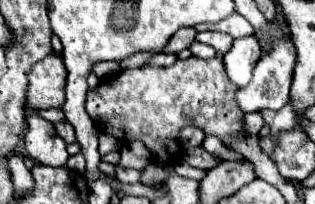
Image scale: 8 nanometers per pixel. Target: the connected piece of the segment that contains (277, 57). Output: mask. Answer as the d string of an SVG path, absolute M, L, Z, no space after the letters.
M284 36L278 38L270 44L270 50L256 62L252 80L246 88L238 90L236 100L240 104L240 108L244 112L258 112L258 110L280 110L286 102L288 102L288 92L290 92L290 82L292 82L292 74L294 74L294 66L296 66L296 46L292 42L292 38Z

